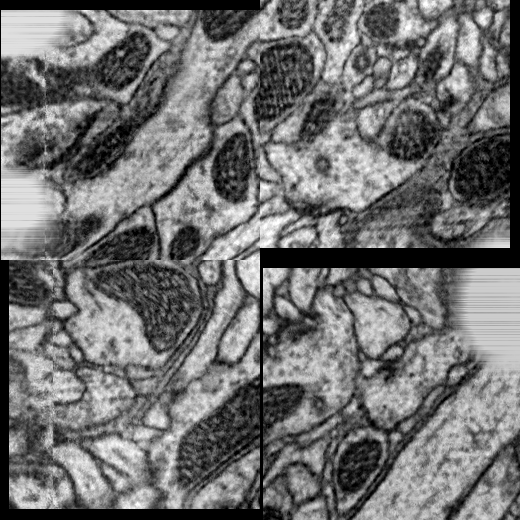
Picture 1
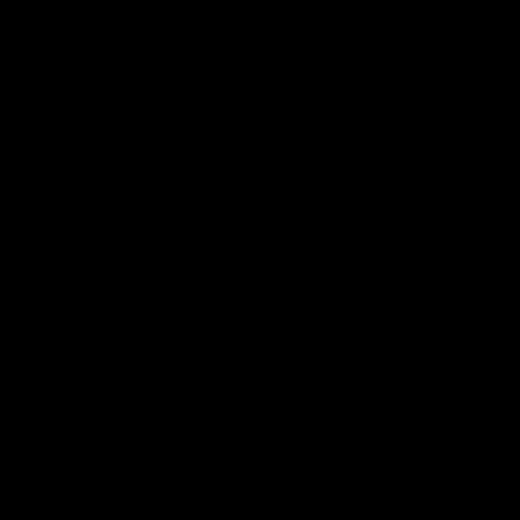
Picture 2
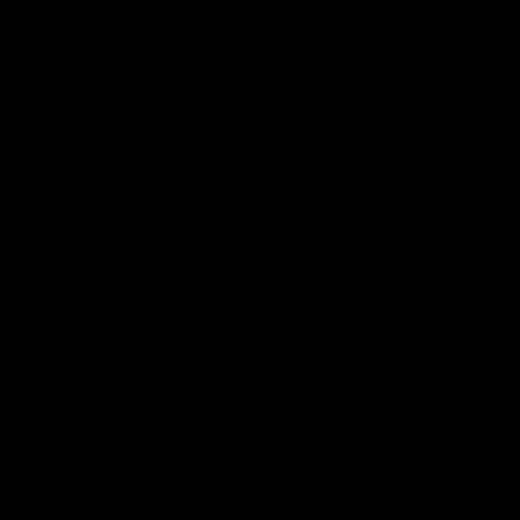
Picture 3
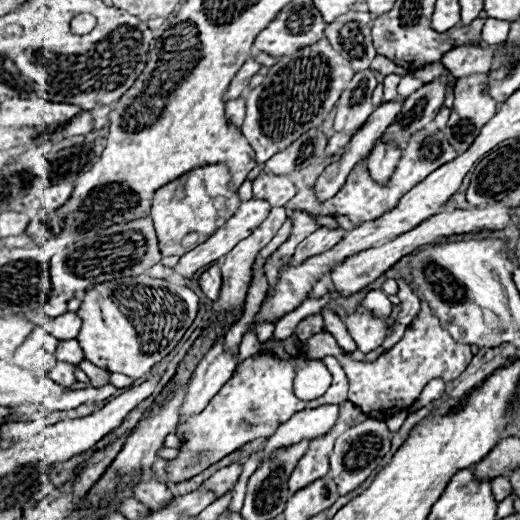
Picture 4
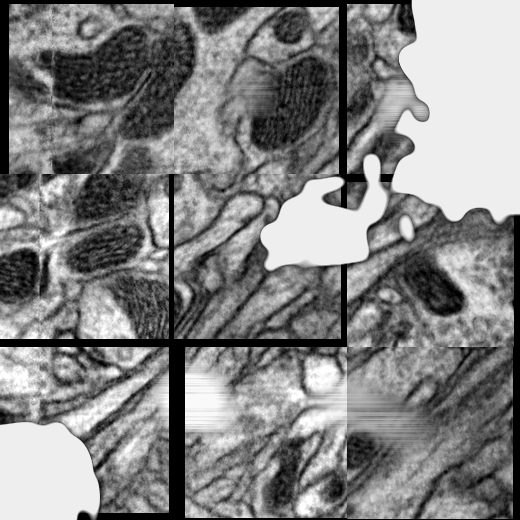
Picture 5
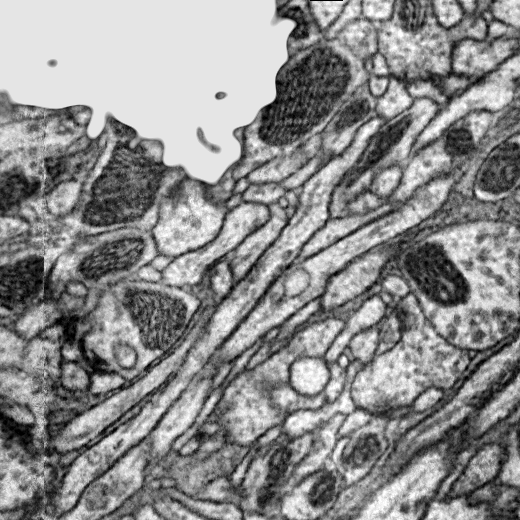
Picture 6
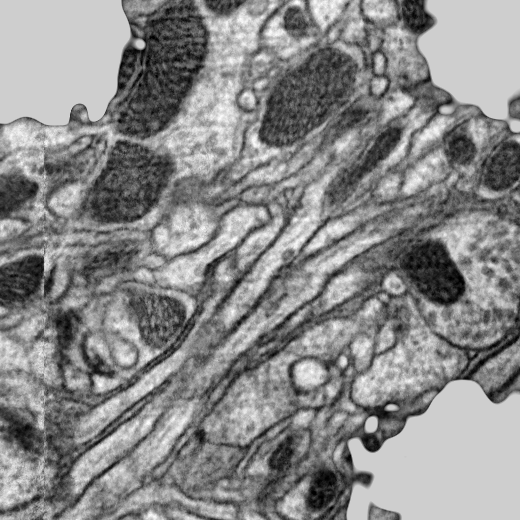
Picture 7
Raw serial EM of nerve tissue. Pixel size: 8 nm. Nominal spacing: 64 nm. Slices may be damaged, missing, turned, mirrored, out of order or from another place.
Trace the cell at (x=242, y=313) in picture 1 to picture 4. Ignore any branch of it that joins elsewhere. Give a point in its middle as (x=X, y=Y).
(x=217, y=368)

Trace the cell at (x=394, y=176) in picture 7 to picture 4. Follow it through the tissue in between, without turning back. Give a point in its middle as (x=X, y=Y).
(x=385, y=157)

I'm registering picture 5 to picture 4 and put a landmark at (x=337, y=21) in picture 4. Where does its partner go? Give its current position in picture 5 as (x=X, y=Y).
(x=329, y=28)

